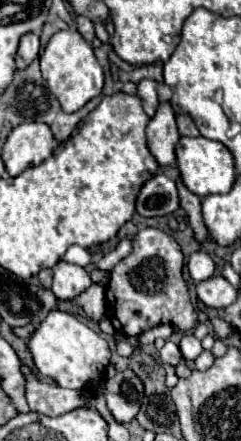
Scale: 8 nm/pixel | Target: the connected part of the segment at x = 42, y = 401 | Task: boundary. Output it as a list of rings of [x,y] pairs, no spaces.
[[[22,365],[22,373],[26,377],[26,399],[30,411],[44,413],[48,417],[60,417],[72,409],[84,407],[90,401],[90,397],[82,391],[62,389],[56,383],[38,381],[24,365]]]

